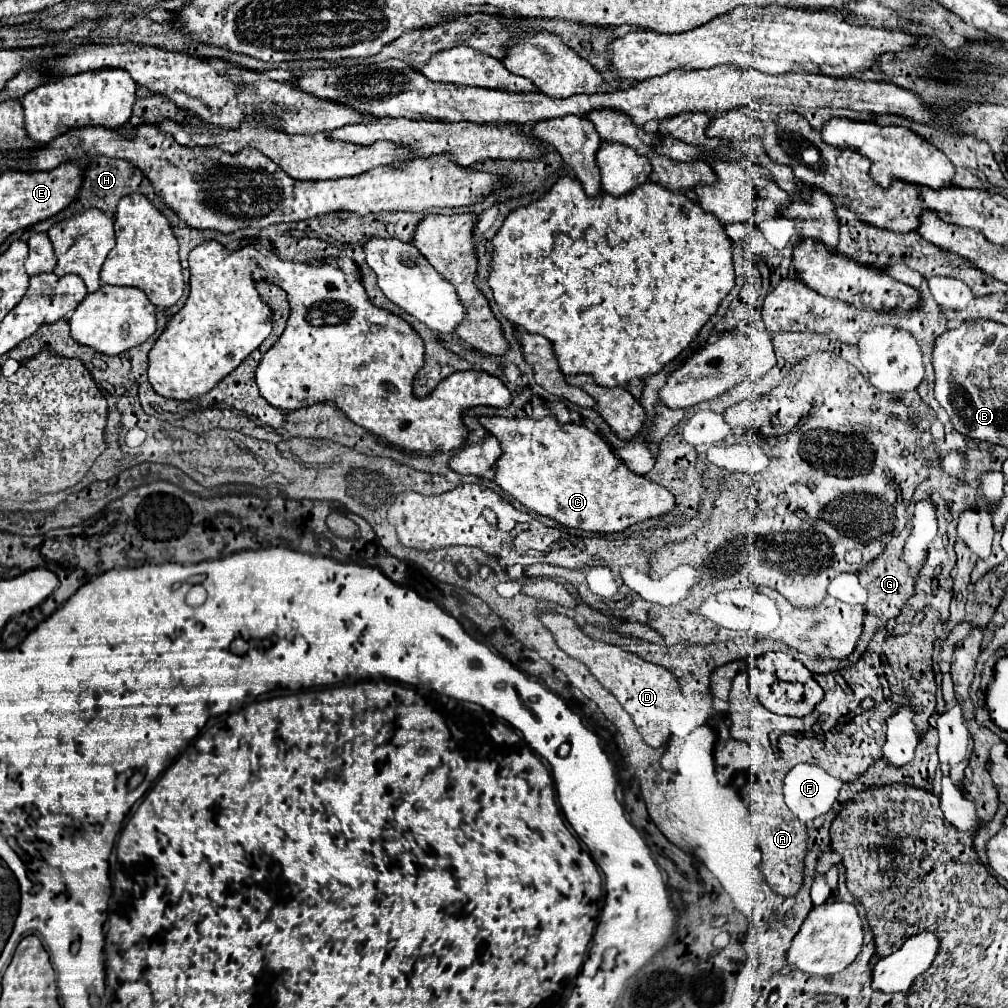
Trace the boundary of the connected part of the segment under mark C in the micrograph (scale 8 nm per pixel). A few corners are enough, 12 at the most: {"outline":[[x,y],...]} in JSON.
{"outline":[[482,417],[496,483],[560,525],[674,509],[586,425]]}

